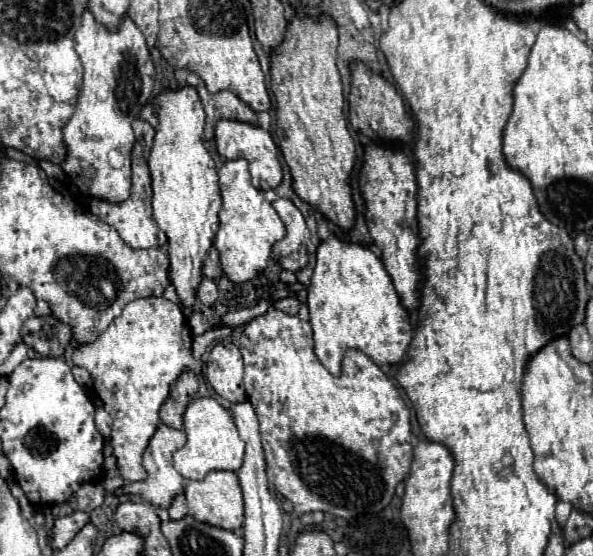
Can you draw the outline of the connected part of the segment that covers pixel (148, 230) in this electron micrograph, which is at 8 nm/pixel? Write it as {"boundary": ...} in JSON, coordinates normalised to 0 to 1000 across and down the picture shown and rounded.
{"boundary":[[[228,214],[224,218],[224,236],[228,236],[228,261],[224,261],[224,275],[221,275],[221,297],[224,297],[224,336],[221,336],[221,354],[207,365],[180,365],[170,358],[153,358],[150,362],[150,379],[160,383],[170,397],[180,397],[187,408],[197,412],[197,419],[204,423],[204,430],[221,441],[224,448],[251,448],[268,444],[268,408],[258,394],[255,383],[255,315],[251,315],[251,300],[248,300],[248,282],[258,261],[258,246],[261,246],[261,232],[241,218],[241,214]]]}

